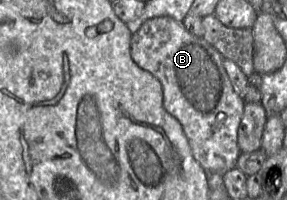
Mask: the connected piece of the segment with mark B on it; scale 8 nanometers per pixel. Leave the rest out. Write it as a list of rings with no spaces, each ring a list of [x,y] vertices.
[[[169,16],[148,19],[131,36],[131,56],[142,69],[150,72],[161,83],[163,106],[182,125],[195,159],[208,174],[223,176],[237,167],[241,154],[238,146],[238,129],[243,117],[245,101],[236,92],[224,68],[222,55],[203,37],[191,34],[183,21]]]

